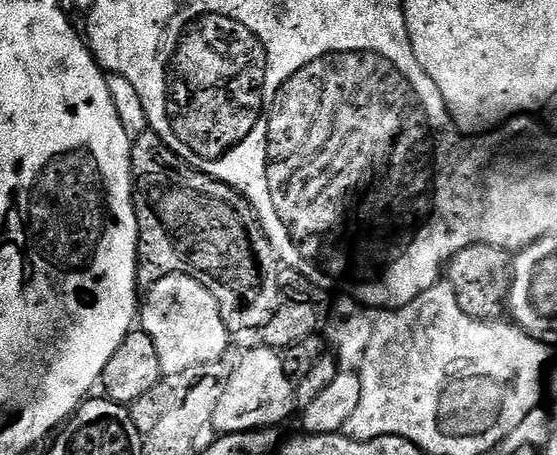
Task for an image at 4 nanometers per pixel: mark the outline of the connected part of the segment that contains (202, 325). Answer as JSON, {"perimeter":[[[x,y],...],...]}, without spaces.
{"perimeter":[[[161,275],[160,277],[154,278],[157,279],[153,284],[149,287],[149,292],[145,295],[145,300],[141,303],[141,327],[140,330],[147,337],[151,337],[151,341],[153,342],[153,352],[157,355],[157,365],[158,368],[166,376],[176,377],[182,373],[188,372],[190,369],[197,369],[193,367],[197,367],[200,363],[207,363],[211,359],[215,358],[217,354],[221,351],[221,346],[224,345],[225,341],[227,343],[227,333],[225,337],[225,323],[226,320],[222,318],[219,314],[216,303],[213,302],[212,297],[209,295],[209,291],[207,289],[203,289],[203,285],[199,285],[199,281],[195,281],[191,277],[187,277],[186,275]]]}

